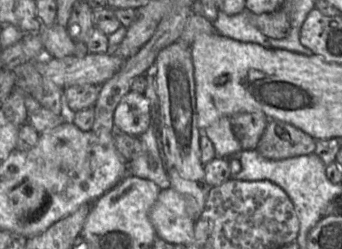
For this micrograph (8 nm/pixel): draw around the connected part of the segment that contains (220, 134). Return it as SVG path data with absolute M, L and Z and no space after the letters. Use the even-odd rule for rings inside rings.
M229 116L220 117L201 132L205 133L212 142L217 157L238 158L242 146L232 130Z

